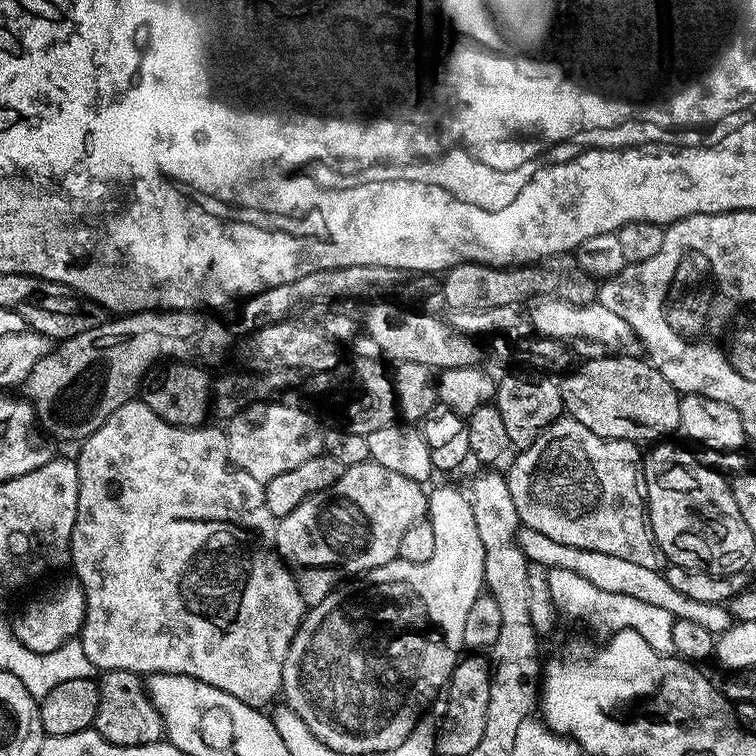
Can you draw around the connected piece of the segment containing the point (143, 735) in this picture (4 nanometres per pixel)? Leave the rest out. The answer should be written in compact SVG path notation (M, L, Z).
M130 670L101 671L98 676L98 714L95 730L114 742L114 746L146 746L159 744L165 739L162 714L148 696L148 689L141 673Z

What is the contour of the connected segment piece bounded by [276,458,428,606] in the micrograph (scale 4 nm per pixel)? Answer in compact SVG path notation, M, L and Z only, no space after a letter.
M369 458L358 466L345 468L334 486L318 494L310 494L310 498L306 498L306 502L301 502L295 510L290 510L290 514L279 517L276 550L296 580L305 605L311 606L322 602L345 582L397 559L398 541L402 534L406 534L407 528L414 526L414 522L425 519L427 510L428 492L424 484L402 478L402 474L386 470L386 466Z

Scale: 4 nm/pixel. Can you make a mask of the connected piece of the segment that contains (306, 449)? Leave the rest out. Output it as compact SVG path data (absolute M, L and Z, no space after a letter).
M253 402L241 408L227 421L228 461L234 468L241 468L250 478L258 481L269 480L286 470L294 470L308 459L324 451L324 428L311 412L289 402Z

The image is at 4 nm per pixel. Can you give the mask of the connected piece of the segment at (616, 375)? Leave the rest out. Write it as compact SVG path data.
M605 354L583 362L565 371L558 380L564 412L582 426L594 430L603 440L660 442L671 437L671 432L680 432L681 393L647 359Z

